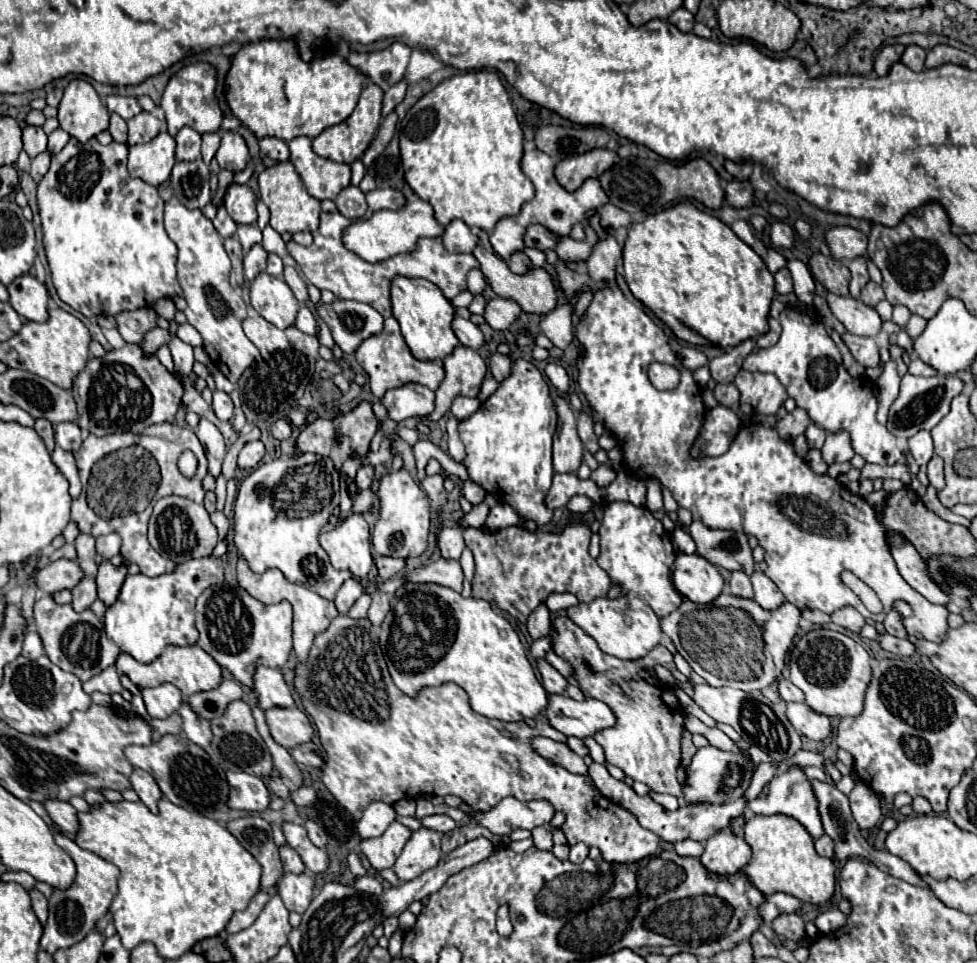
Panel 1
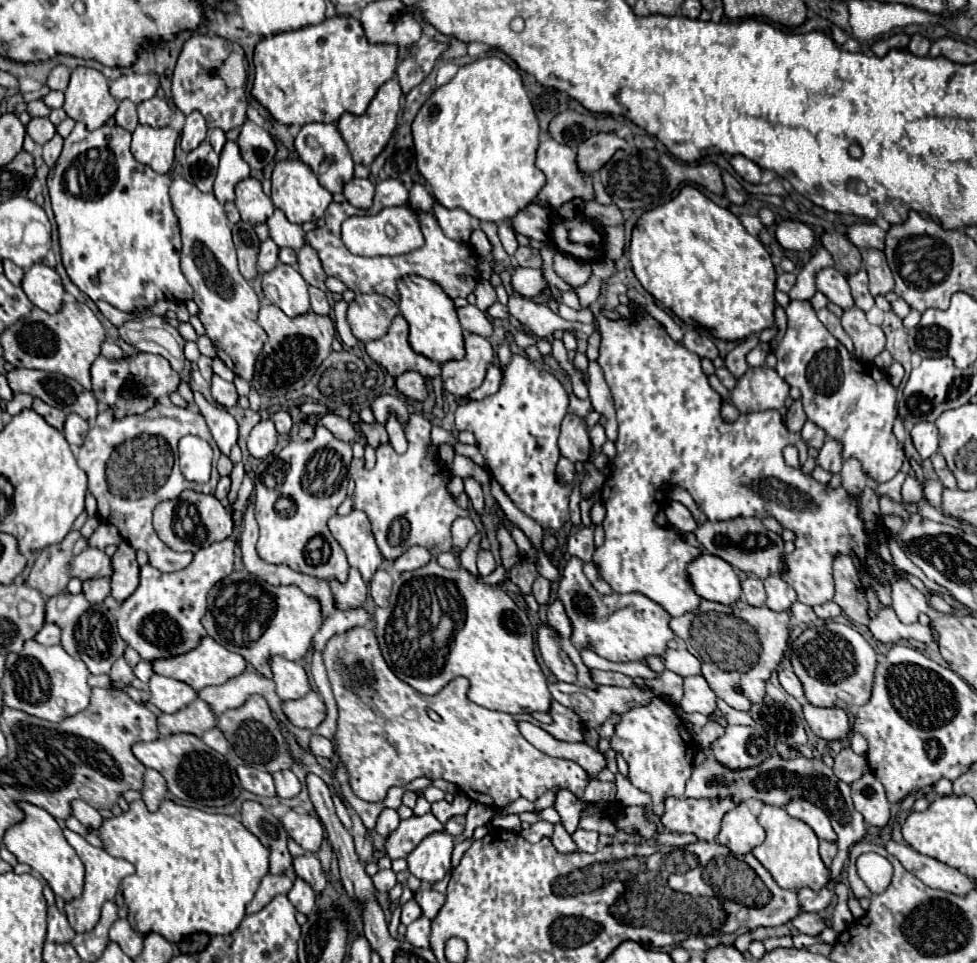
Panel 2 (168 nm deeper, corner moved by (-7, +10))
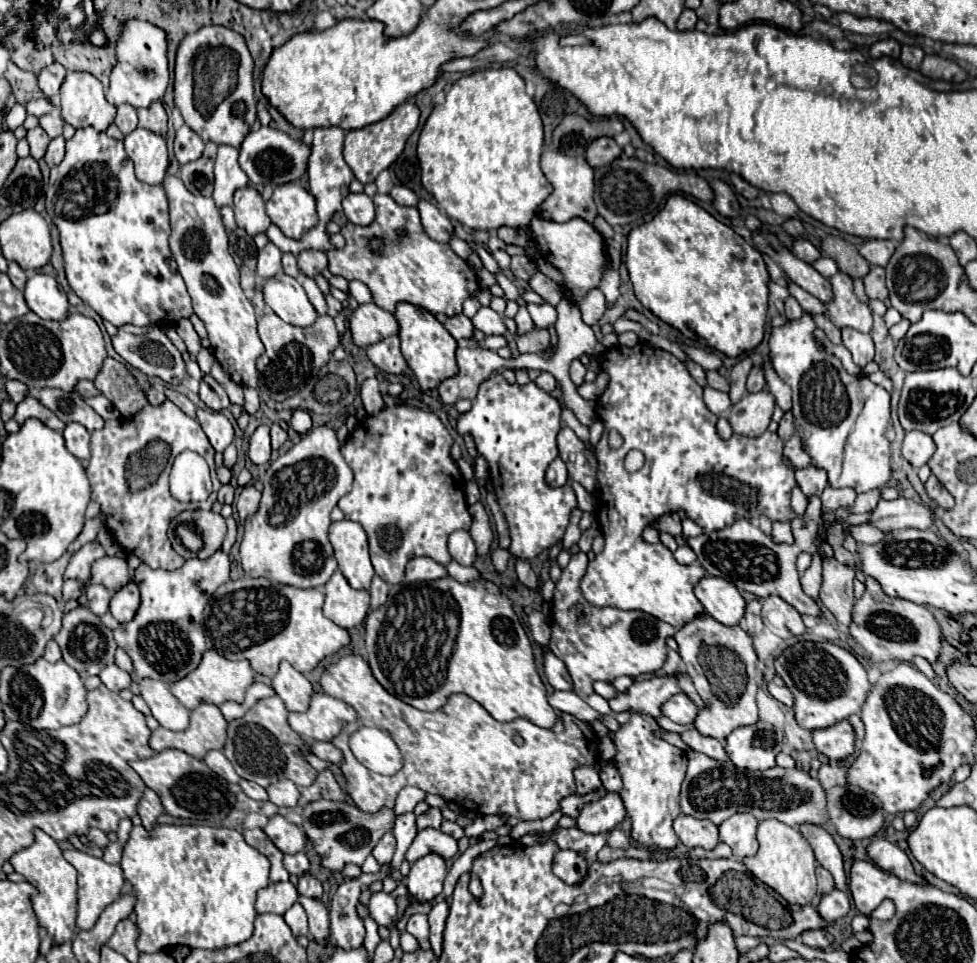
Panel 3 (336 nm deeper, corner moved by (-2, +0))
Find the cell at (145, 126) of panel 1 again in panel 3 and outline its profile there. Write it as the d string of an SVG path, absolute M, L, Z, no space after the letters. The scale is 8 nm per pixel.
M160 101L152 103L146 109L138 109L138 125L154 131L160 137L166 135L166 121L168 121L168 117L166 117L166 111Z

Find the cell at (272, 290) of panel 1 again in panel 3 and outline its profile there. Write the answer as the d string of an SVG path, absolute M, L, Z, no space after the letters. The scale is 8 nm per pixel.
M286 273L266 279L264 301L282 321L296 327L308 327L318 319L318 313L310 305L304 287Z

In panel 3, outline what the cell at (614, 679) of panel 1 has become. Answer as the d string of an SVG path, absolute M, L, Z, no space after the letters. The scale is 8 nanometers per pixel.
M632 713L630 721L626 725L620 725L620 729L616 731L616 767L620 771L620 777L622 777L622 791L620 791L620 797L624 801L624 807L626 807L626 813L630 815L632 819L632 839L642 843L644 847L654 847L654 849L674 849L676 843L678 843L678 837L672 829L672 821L680 815L680 803L678 803L678 795L680 795L680 785L686 777L686 753L680 751L678 747L670 745L668 741L656 737L654 733L666 733L654 717L650 715L638 715L638 713Z

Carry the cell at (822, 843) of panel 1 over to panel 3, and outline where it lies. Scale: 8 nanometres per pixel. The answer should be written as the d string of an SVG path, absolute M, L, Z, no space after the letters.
M816 867L816 877L818 877L818 891L824 895L824 893L830 893L834 889L834 879L830 875L830 871L826 871L824 867Z

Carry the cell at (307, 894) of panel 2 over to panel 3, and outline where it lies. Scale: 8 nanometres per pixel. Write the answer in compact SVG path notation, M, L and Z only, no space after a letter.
M294 903L286 913L284 913L284 921L288 923L288 927L292 929L292 933L298 935L308 935L308 917L306 911L300 903Z

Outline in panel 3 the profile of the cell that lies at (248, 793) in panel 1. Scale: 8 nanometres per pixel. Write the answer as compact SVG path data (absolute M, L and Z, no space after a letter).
M242 779L242 781L240 781L240 787L242 787L242 791L244 791L250 799L254 799L254 801L266 801L266 799L268 799L266 789L260 787L260 785L256 785L256 783L252 783L252 781Z

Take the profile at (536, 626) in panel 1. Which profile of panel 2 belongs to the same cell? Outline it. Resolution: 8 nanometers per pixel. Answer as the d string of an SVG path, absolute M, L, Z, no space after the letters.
M537 577L533 583L533 597L537 603L547 603L549 601L549 581L545 577Z

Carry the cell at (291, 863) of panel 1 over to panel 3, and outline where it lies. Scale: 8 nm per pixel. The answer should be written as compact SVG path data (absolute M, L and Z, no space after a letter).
M300 895L298 901L306 909L308 923L310 923L310 935L318 943L326 945L326 937L330 935L330 921L328 921L328 909L326 909L326 905L320 899L316 899L316 897L304 897L304 895Z

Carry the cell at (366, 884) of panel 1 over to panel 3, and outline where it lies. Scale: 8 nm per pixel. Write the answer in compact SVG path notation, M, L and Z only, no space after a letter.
M378 891L370 897L368 901L368 909L370 909L370 915L372 919L378 923L378 925L390 925L396 917L396 901L392 895L384 893L384 891Z

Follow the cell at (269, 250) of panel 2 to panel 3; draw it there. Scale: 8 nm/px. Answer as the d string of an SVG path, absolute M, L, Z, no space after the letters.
M268 243L268 245L258 253L258 275L264 277L264 279L268 279L268 277L280 273L280 271L282 271L280 259L282 259L282 251L280 251L276 245Z

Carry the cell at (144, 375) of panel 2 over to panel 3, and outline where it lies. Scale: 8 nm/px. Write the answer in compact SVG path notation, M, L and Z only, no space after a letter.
M82 379L82 381L76 385L76 391L78 391L82 397L96 397L96 395L100 395L100 391L98 391L96 385L94 385L94 381L90 381L90 379Z

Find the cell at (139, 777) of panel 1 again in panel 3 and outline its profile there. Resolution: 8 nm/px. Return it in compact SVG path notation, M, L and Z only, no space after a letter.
M146 789L140 803L138 803L138 815L142 819L142 825L150 831L158 819L158 815L164 813L164 807L160 803L160 797L152 791L152 789Z

